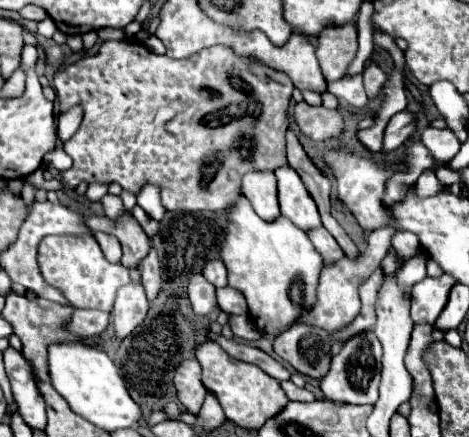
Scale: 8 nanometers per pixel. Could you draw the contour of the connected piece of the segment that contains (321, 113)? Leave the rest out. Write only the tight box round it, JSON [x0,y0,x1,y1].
[294,100,342,140]

